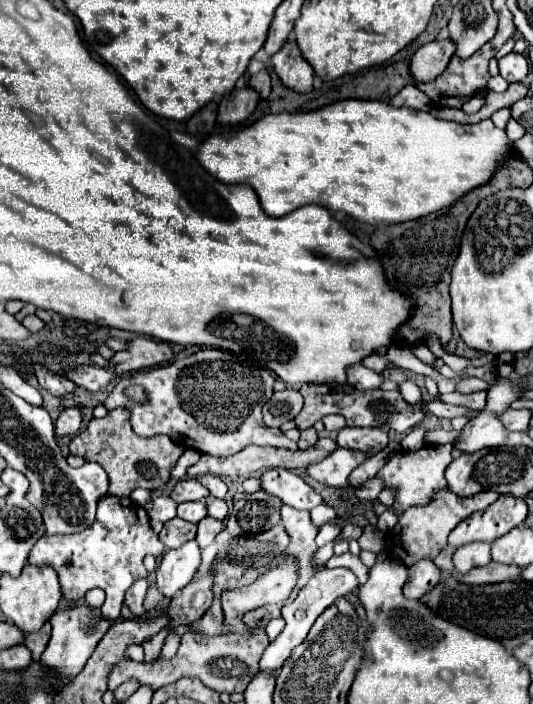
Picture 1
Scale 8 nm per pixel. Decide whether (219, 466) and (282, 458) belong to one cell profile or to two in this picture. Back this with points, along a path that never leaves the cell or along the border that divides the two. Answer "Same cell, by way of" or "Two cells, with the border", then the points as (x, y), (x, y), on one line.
Same cell, by way of (250, 464)

